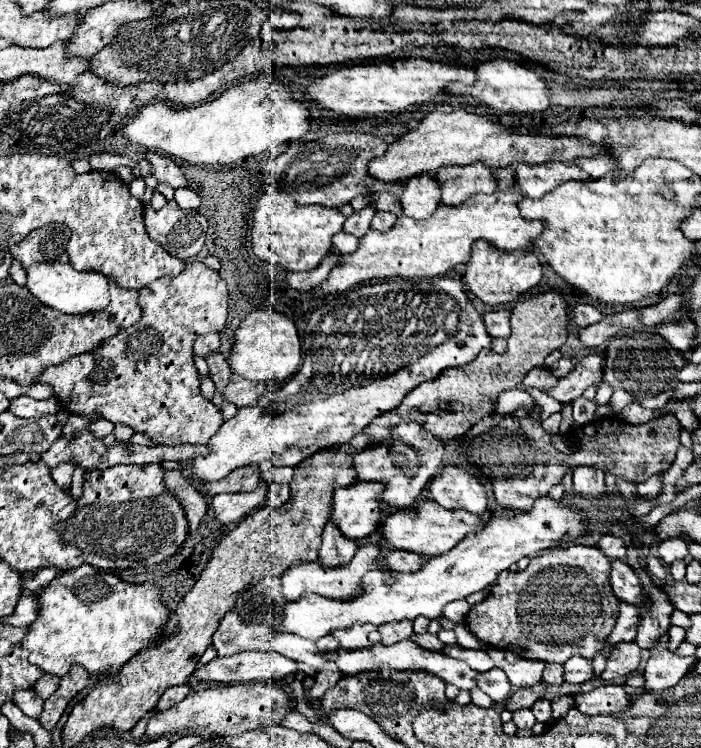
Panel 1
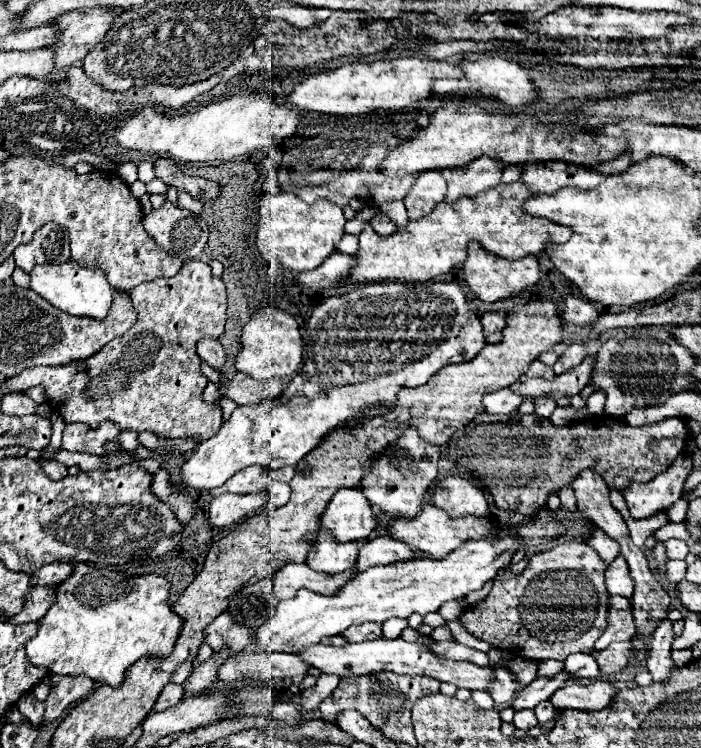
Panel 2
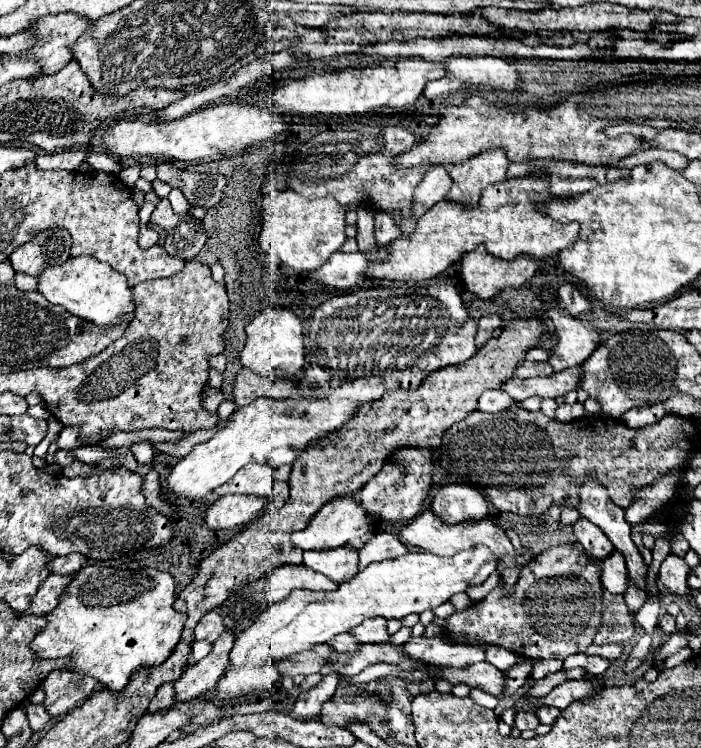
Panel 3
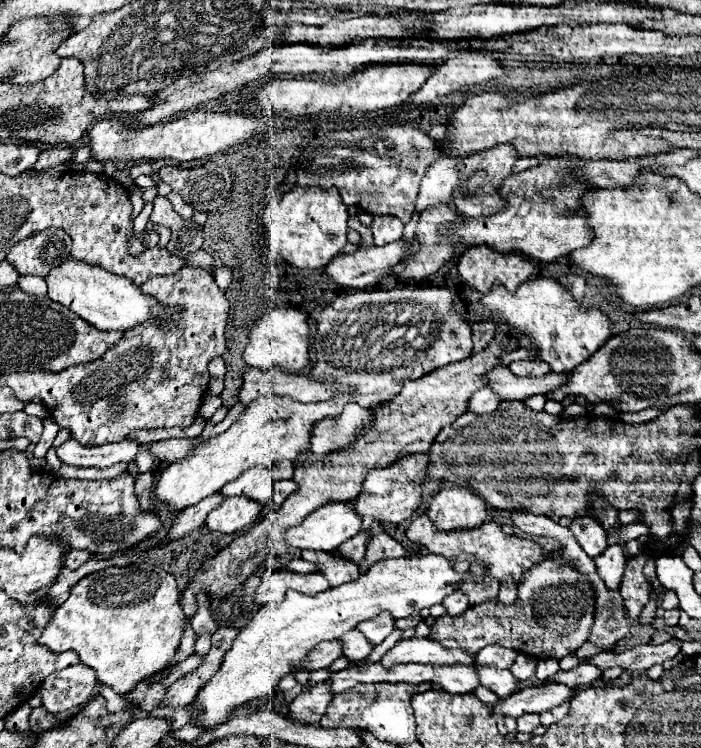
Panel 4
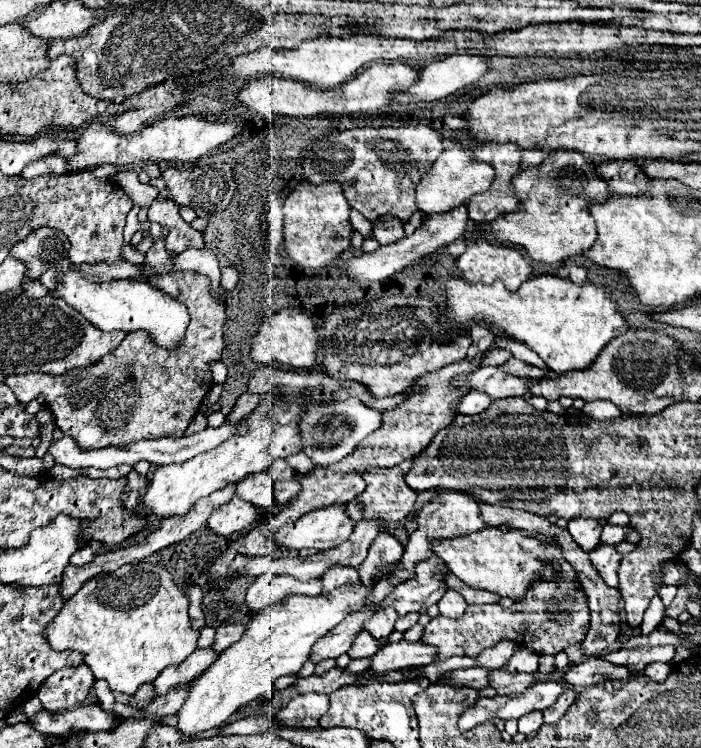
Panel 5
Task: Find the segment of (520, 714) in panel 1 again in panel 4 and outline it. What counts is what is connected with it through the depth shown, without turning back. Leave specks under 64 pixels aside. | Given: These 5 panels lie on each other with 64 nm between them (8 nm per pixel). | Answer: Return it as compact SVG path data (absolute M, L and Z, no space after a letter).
M520 716L518 720L518 732L534 732L536 726L540 726L538 716Z

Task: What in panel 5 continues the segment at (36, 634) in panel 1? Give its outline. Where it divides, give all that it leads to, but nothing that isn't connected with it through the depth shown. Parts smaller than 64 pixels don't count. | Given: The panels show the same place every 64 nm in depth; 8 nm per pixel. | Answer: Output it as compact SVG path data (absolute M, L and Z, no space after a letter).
M148 562L126 564L114 572L98 574L90 578L82 588L66 600L64 608L46 628L46 640L54 650L78 650L84 654L84 664L90 666L96 678L102 678L110 684L114 692L132 694L144 682L154 682L154 678L168 666L184 662L194 650L200 632L192 628L188 616L188 598L176 586L172 574Z

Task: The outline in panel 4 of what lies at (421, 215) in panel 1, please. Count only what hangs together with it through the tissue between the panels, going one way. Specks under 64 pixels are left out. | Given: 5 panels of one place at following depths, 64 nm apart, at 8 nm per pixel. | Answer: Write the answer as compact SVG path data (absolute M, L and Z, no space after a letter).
M444 154L428 168L420 184L416 212L424 212L436 204L452 204L452 190L460 182L460 172L456 172L458 162L460 158Z

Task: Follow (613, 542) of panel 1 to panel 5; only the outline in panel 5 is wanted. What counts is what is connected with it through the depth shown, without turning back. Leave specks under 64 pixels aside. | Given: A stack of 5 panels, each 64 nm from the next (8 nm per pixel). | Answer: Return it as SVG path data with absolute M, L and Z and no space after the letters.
M574 518L574 520L570 520L568 522L568 532L572 534L572 538L580 544L580 548L584 552L590 552L590 550L600 546L602 526L594 518Z

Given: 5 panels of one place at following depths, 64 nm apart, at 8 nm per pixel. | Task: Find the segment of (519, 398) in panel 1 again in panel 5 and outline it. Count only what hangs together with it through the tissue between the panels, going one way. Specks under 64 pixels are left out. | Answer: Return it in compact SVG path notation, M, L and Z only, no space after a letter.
M470 392L460 400L458 412L460 414L480 414L488 410L490 404L492 404L492 398L486 392Z

